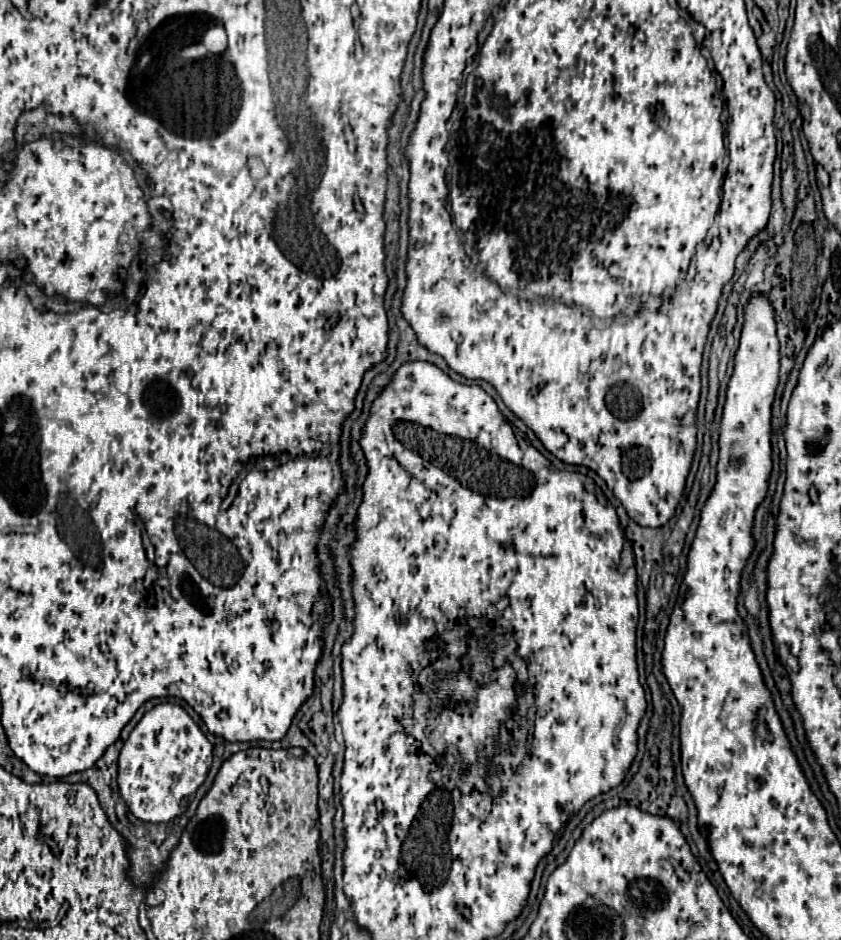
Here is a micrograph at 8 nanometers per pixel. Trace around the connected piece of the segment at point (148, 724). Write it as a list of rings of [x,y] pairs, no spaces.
[[[158,704],[130,732],[118,758],[118,788],[132,810],[144,822],[168,822],[186,812],[213,761],[213,746],[198,724],[178,704]]]

